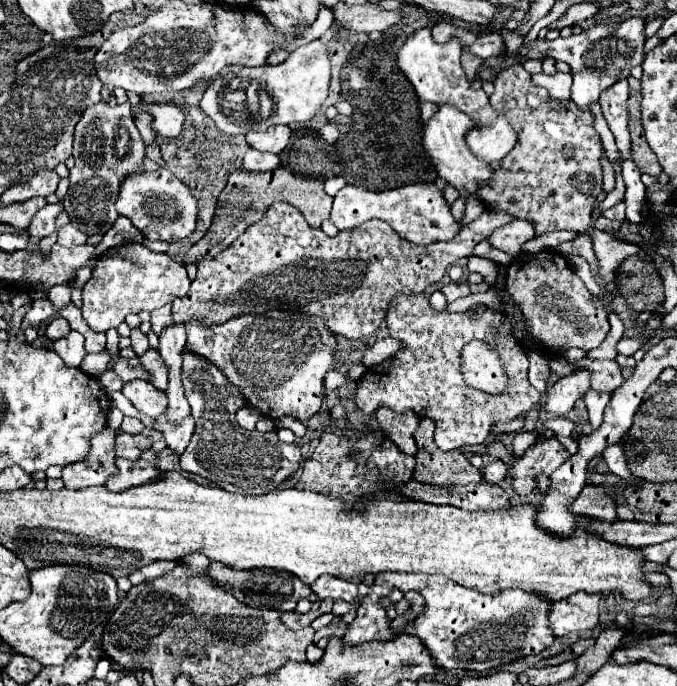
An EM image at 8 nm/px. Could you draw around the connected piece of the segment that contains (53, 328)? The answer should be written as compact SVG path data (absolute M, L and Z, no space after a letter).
M54 318L48 326L46 326L46 338L50 342L56 342L60 338L66 338L70 334L70 324L64 320L64 318Z

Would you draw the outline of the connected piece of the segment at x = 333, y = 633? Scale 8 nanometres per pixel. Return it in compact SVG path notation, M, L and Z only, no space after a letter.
M341 623L338 626L333 626L329 624L328 626L325 626L317 631L315 631L314 634L314 640L313 644L316 644L320 638L323 637L343 637L344 634L346 633L346 630L348 628L348 624Z

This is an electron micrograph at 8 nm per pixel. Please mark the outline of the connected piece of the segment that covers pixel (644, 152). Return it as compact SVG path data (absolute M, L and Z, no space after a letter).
M628 76L630 82L630 100L628 100L628 112L630 112L630 134L632 134L632 160L636 162L638 170L650 176L660 174L660 164L656 156L650 152L648 142L644 140L644 128L640 124L640 80Z

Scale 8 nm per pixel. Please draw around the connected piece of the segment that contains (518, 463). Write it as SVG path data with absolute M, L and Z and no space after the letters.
M544 438L534 442L522 456L508 454L508 450L502 446L502 442L497 440L492 442L483 450L484 453L493 455L502 460L504 464L510 464L510 474L512 474L512 488L518 496L528 496L536 488L536 478L540 474L550 476L552 470L556 470L560 464L570 460L570 454L566 448L552 438Z

